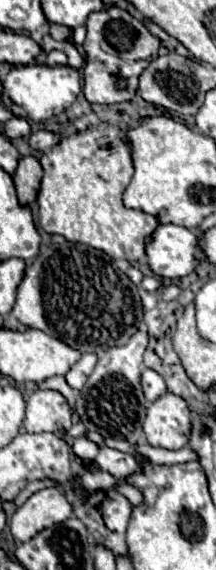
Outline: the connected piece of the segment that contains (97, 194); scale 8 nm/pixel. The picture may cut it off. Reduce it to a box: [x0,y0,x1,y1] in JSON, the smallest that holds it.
[38,125,158,261]

